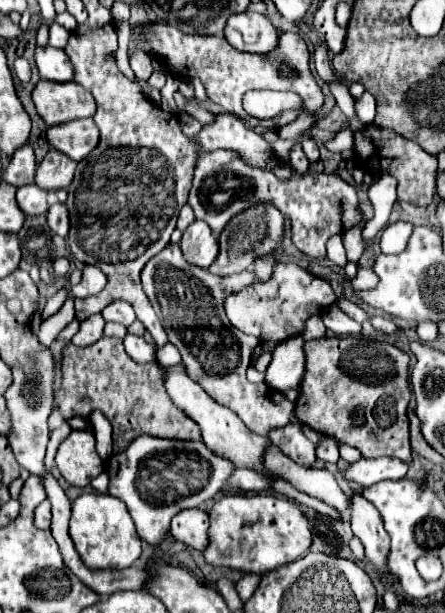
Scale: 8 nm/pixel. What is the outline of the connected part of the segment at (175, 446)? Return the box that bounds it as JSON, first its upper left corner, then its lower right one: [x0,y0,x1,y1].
[107,434,233,544]

